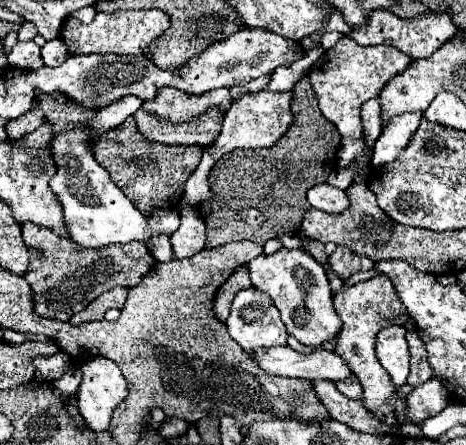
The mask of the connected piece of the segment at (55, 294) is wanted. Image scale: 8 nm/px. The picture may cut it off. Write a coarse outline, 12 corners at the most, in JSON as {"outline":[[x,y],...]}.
{"outline":[[22,226],[34,312],[68,322],[102,292],[132,288],[144,244],[82,248]]}

